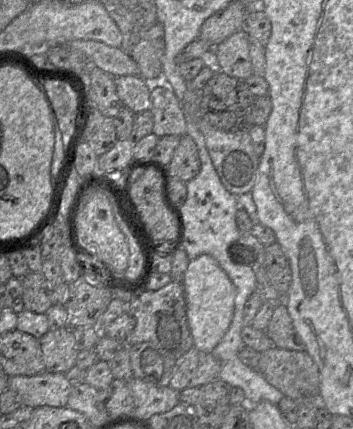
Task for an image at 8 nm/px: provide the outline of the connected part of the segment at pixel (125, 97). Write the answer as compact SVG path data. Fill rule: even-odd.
M123 75L114 78L118 97L124 107L134 114L148 111L151 108L151 86L141 76Z

